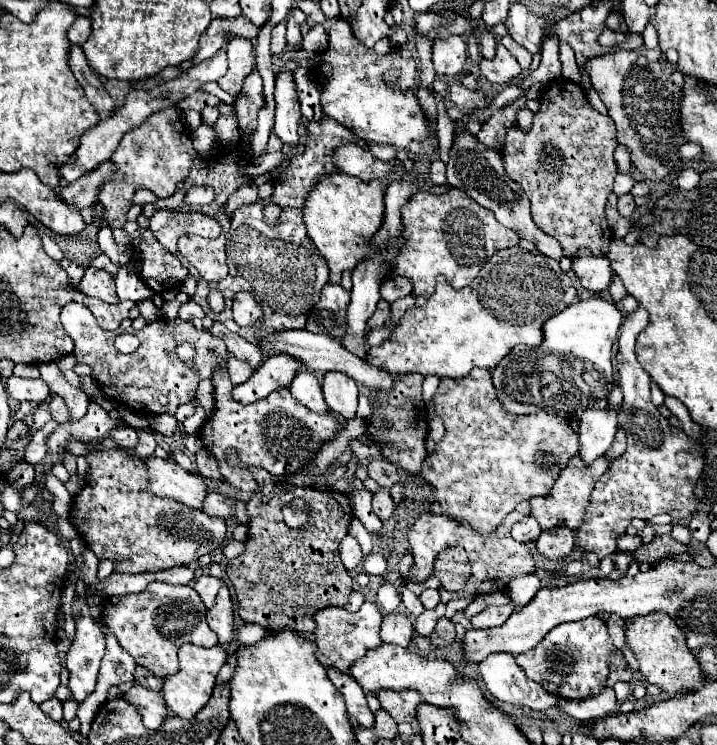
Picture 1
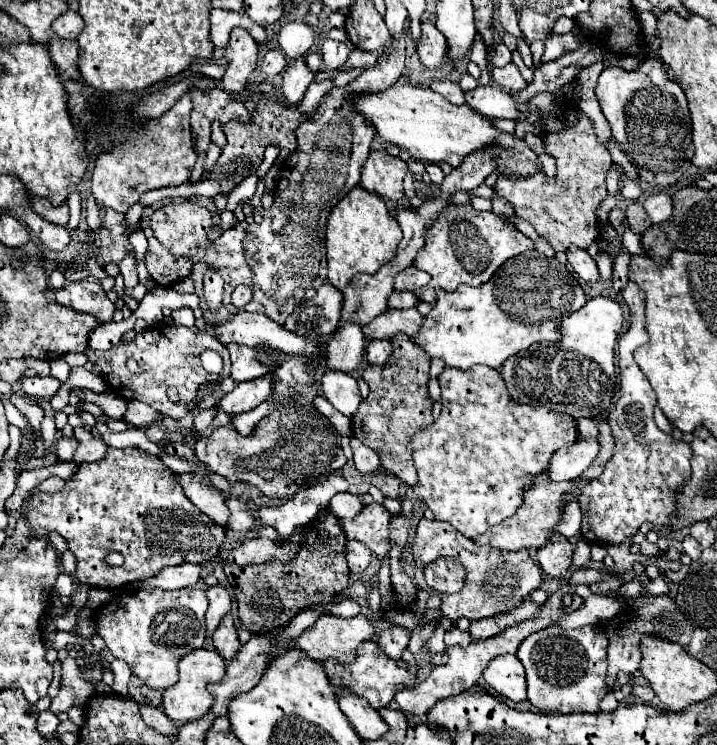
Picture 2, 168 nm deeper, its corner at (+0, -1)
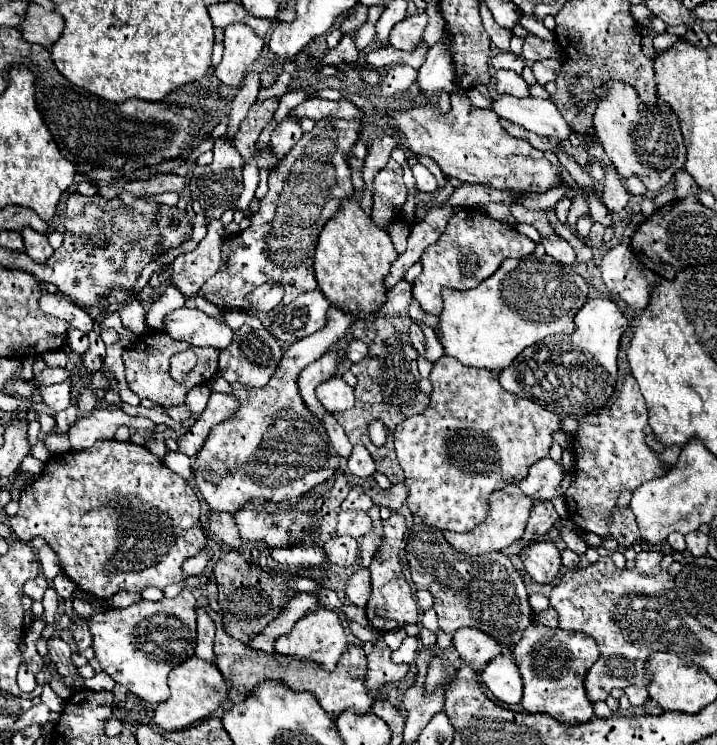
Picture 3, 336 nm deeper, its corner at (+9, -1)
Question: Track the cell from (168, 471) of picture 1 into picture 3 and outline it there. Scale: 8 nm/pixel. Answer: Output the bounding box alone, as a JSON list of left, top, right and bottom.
[208,513,242,549]

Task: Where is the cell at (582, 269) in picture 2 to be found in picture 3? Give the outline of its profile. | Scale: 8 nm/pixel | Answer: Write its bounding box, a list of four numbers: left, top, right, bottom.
[540,233,576,265]

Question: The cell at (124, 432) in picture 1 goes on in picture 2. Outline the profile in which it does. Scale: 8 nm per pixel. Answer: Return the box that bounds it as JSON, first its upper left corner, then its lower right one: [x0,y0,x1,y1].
[73,427,109,465]

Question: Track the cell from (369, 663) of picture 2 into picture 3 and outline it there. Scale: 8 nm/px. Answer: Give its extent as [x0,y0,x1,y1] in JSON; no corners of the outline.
[214,629,372,717]

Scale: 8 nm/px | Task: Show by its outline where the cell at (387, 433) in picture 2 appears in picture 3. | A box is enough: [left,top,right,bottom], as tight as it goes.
[332,281,430,483]

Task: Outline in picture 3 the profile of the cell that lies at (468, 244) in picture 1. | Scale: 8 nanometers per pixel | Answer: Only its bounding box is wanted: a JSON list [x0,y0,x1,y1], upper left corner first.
[412,209,536,315]

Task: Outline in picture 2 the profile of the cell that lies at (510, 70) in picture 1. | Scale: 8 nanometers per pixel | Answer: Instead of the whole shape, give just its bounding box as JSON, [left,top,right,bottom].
[491,63,527,93]

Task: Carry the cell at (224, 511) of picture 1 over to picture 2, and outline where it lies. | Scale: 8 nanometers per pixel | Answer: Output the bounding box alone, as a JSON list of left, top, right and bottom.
[225,497,257,531]

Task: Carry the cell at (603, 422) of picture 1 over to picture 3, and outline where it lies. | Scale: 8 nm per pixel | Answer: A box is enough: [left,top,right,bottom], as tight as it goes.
[518,449,574,517]

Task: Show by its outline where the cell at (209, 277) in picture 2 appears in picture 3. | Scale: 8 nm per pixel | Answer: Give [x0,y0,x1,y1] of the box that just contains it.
[169,219,226,295]

